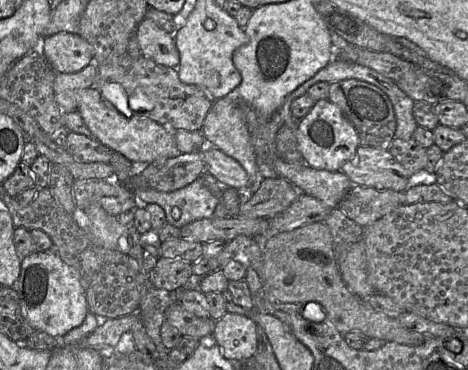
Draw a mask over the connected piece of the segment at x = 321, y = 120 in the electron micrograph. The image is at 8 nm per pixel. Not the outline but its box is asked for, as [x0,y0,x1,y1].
[298,99,360,172]

